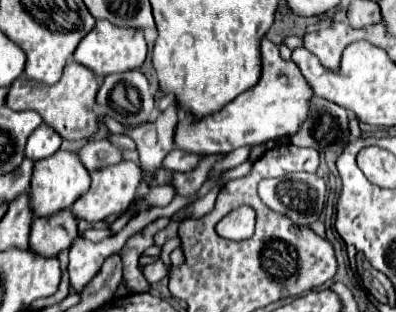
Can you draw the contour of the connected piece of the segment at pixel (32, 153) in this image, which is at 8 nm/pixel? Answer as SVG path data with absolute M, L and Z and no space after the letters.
M41 123L29 135L29 141L27 141L27 147L25 147L25 157L31 159L31 161L39 161L39 159L51 157L59 149L61 141L63 139L57 133L53 133L53 129L49 125Z

